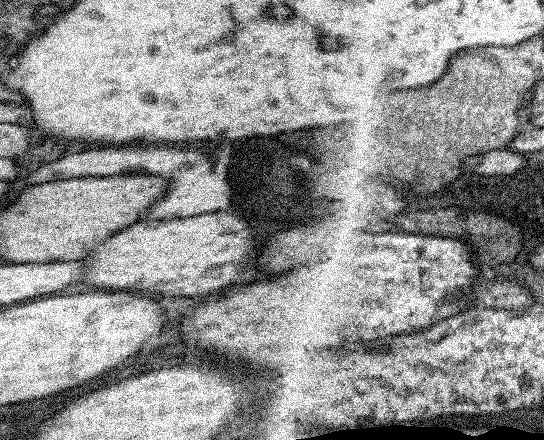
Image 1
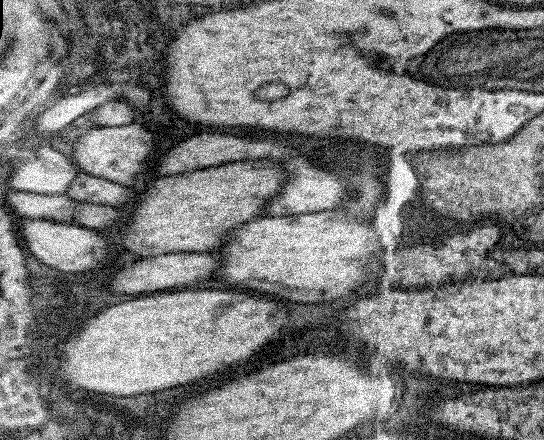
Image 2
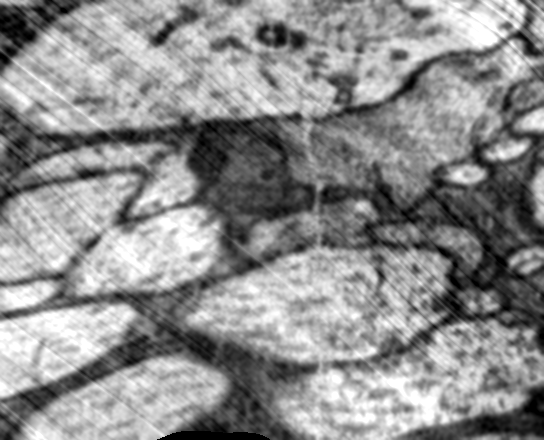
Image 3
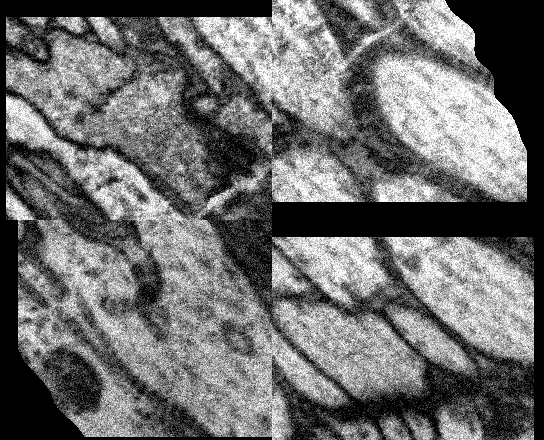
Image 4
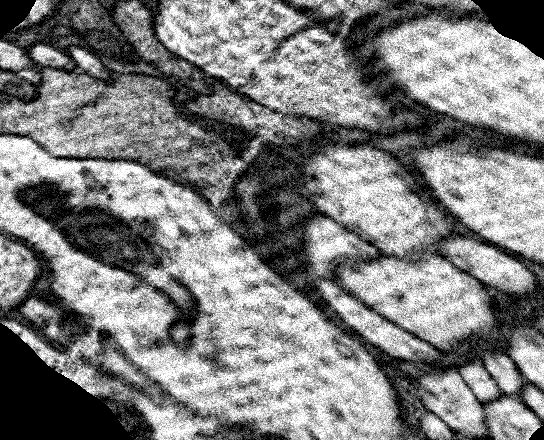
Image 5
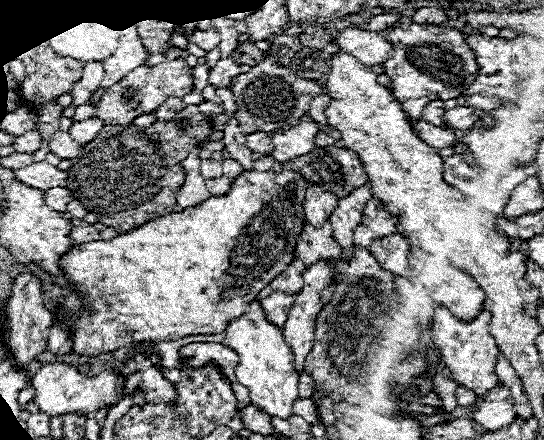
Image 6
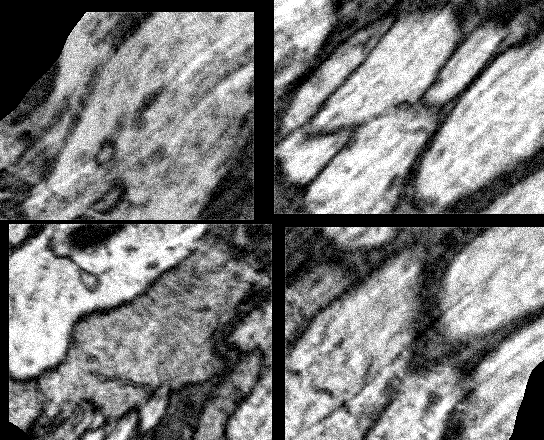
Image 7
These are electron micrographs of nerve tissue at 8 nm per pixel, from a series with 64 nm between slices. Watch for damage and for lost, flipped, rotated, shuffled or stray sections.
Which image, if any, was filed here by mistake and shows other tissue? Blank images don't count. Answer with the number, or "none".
6

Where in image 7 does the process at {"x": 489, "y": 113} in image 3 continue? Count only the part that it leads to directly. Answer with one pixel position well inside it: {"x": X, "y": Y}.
{"x": 164, "y": 337}

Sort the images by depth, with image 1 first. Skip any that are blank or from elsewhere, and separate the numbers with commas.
1, 3, 7, 5, 4, 2

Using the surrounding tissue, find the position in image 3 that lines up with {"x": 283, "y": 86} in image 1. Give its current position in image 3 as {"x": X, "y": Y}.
{"x": 233, "y": 73}

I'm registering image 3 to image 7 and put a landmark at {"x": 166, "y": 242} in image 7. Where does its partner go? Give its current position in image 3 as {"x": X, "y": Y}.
{"x": 311, "y": 97}

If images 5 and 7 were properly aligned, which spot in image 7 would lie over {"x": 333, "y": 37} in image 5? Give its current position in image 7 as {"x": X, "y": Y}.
{"x": 395, "y": 377}

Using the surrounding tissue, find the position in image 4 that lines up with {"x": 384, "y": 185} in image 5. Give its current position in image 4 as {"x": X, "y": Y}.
{"x": 353, "y": 245}

